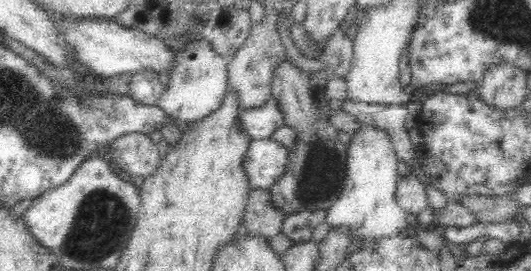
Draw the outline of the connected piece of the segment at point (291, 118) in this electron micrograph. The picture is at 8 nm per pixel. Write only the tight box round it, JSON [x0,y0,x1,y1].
[270,62,347,214]

